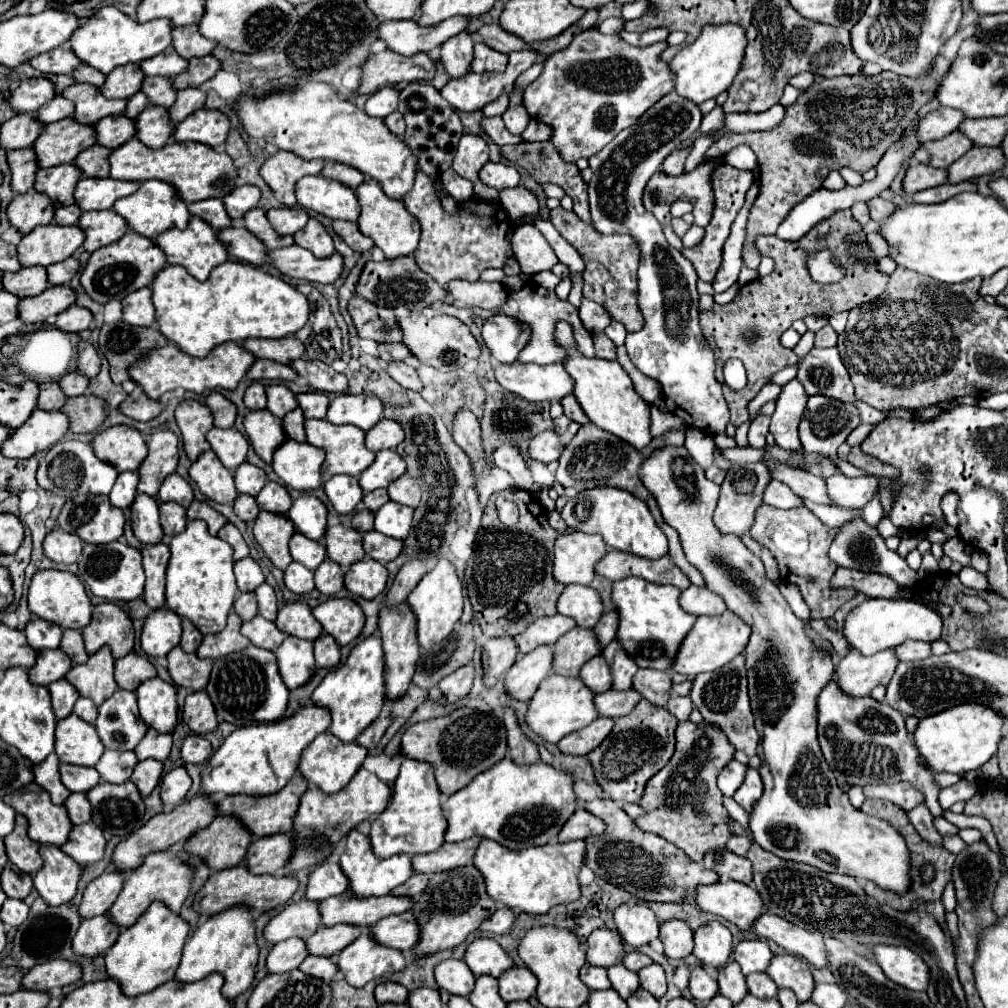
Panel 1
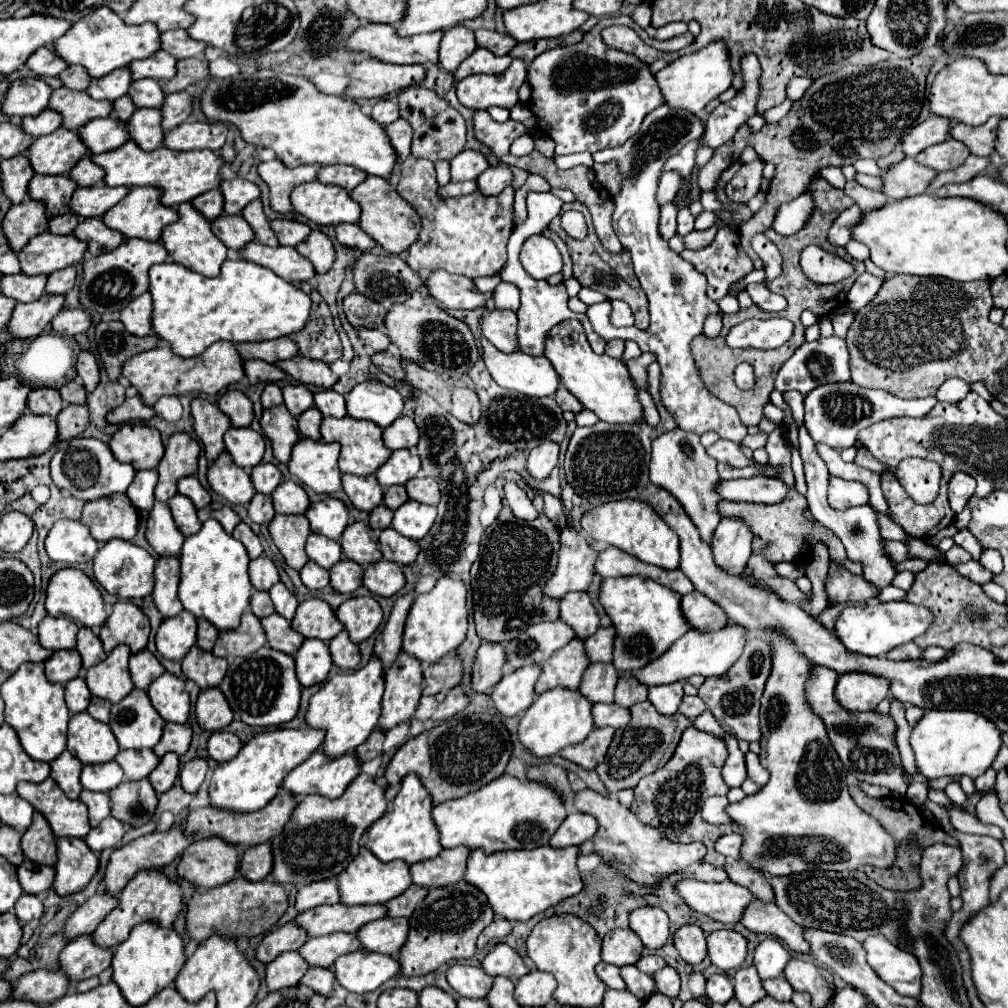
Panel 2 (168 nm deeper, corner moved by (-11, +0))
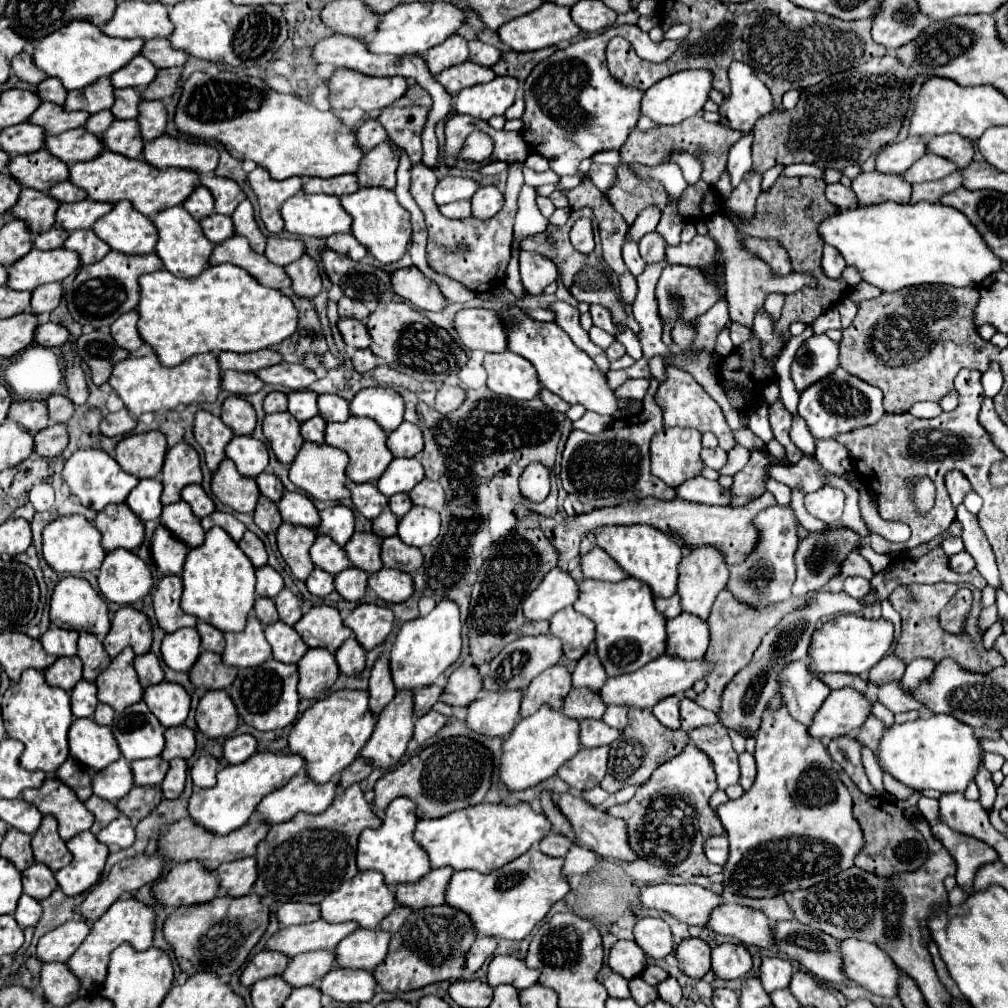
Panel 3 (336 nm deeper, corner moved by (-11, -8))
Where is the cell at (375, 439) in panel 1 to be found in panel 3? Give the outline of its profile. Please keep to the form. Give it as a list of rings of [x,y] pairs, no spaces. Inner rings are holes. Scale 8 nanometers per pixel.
[[[402,422],[394,432],[388,434],[388,450],[398,458],[398,456],[416,456],[422,452],[424,442],[422,442],[422,432],[412,424],[412,422]]]

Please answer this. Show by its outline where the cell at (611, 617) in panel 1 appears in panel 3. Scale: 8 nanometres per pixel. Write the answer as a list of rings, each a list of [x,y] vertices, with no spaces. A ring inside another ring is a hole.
[[[594,650],[586,652],[578,662],[576,662],[576,668],[572,672],[572,684],[582,688],[592,688],[592,690],[600,690],[602,684],[608,680],[606,676],[606,670],[602,668],[600,664],[600,658]]]

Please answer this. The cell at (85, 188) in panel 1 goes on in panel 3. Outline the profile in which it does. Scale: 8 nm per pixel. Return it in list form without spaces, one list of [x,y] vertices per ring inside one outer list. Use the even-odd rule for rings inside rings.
[[[90,198],[80,200],[80,202],[62,204],[56,212],[56,226],[66,228],[68,232],[92,228],[92,224],[100,220],[104,214],[108,214],[112,208],[114,204],[110,202],[94,202]]]

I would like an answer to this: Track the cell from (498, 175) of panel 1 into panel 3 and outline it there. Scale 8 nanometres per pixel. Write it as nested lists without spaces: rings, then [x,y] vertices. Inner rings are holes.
[[[492,184],[482,186],[472,196],[472,216],[480,218],[480,220],[492,218],[502,208],[502,204],[504,204],[504,196],[496,186],[492,186]]]

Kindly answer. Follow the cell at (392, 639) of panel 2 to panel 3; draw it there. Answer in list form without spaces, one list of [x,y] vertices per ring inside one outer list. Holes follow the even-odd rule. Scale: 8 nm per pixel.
[[[382,652],[380,658],[376,660],[370,676],[370,708],[378,714],[396,694],[394,682],[392,682],[392,672],[390,672],[390,660],[388,652]]]

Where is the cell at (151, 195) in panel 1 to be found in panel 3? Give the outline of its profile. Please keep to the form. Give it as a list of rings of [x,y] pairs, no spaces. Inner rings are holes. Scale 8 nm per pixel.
[[[128,200],[114,206],[112,212],[102,216],[92,230],[112,250],[126,254],[150,254],[158,242],[158,230],[148,216],[142,216]]]

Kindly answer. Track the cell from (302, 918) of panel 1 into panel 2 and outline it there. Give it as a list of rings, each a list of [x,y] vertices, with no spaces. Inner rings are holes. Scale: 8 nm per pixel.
[[[288,922],[282,928],[276,928],[264,936],[260,946],[256,948],[256,958],[262,964],[268,964],[284,952],[298,950],[304,942],[306,942],[306,932],[298,928],[294,922]]]

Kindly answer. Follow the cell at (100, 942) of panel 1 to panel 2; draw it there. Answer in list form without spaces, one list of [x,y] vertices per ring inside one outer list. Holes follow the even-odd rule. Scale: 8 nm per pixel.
[[[80,936],[74,942],[66,944],[60,952],[60,970],[72,982],[82,982],[86,978],[98,976],[110,966],[112,950],[100,948],[92,942],[90,936]]]

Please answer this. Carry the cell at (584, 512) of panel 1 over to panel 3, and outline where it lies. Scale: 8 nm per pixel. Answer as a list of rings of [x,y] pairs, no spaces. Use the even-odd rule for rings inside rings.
[[[630,524],[630,526],[602,526],[594,530],[596,544],[606,550],[622,570],[630,576],[644,580],[654,594],[658,596],[672,596],[678,584],[678,564],[682,560],[682,550],[666,532],[646,526],[646,524]]]

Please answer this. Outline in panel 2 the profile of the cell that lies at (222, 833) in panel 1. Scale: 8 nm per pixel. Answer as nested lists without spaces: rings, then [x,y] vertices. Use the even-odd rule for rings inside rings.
[[[220,838],[194,840],[178,862],[176,874],[196,888],[222,886],[238,874],[238,850]]]

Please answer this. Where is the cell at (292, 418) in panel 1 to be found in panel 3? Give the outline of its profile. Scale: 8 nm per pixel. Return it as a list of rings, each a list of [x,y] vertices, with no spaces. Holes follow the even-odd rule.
[[[314,416],[310,418],[308,422],[302,424],[302,436],[304,440],[308,442],[314,442],[314,444],[324,444],[324,428],[326,428],[326,422],[322,416]]]

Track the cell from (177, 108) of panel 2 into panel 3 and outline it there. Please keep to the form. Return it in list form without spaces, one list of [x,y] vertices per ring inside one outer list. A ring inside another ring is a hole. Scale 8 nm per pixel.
[[[144,100],[140,104],[138,122],[140,122],[140,132],[142,132],[144,140],[154,140],[154,138],[162,136],[166,124],[168,124],[168,110],[166,110],[164,102],[162,100],[154,100],[154,102]]]

